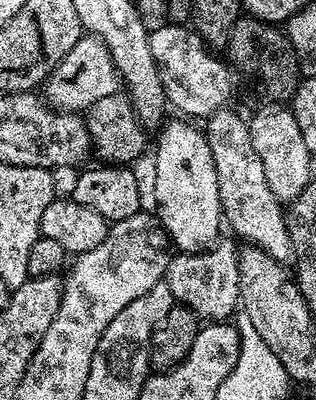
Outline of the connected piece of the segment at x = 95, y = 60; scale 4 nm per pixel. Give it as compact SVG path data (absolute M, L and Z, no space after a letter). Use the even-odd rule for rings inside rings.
M83 34L78 45L62 57L60 64L49 73L42 87L42 95L48 106L55 107L57 111L70 111L73 113L87 112L102 97L110 97L121 90L122 80L114 61L110 57L110 49L102 40L94 35Z

